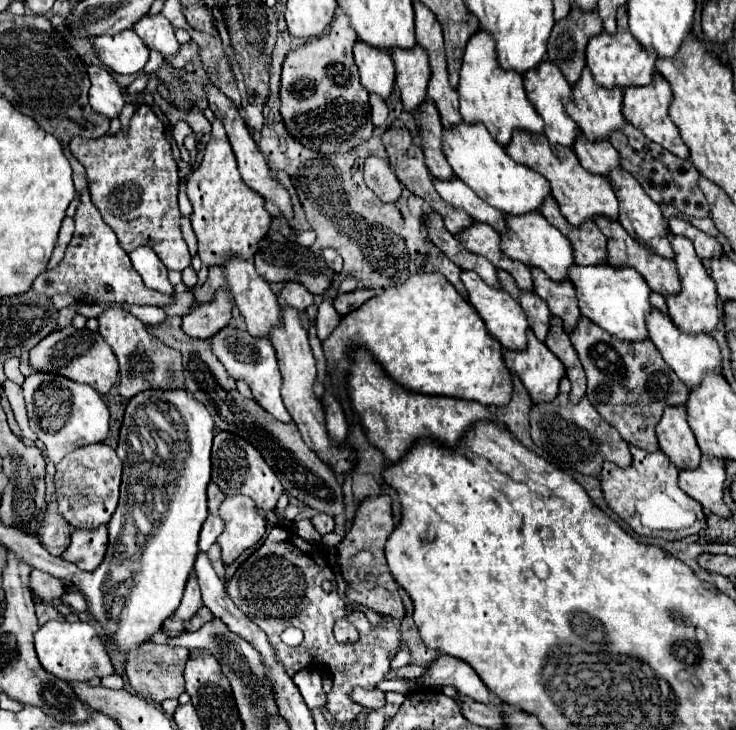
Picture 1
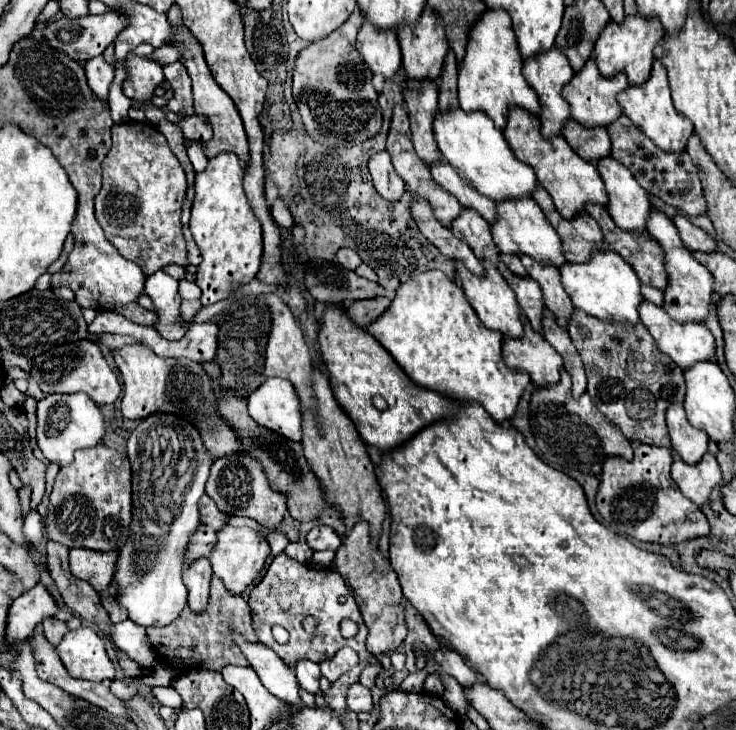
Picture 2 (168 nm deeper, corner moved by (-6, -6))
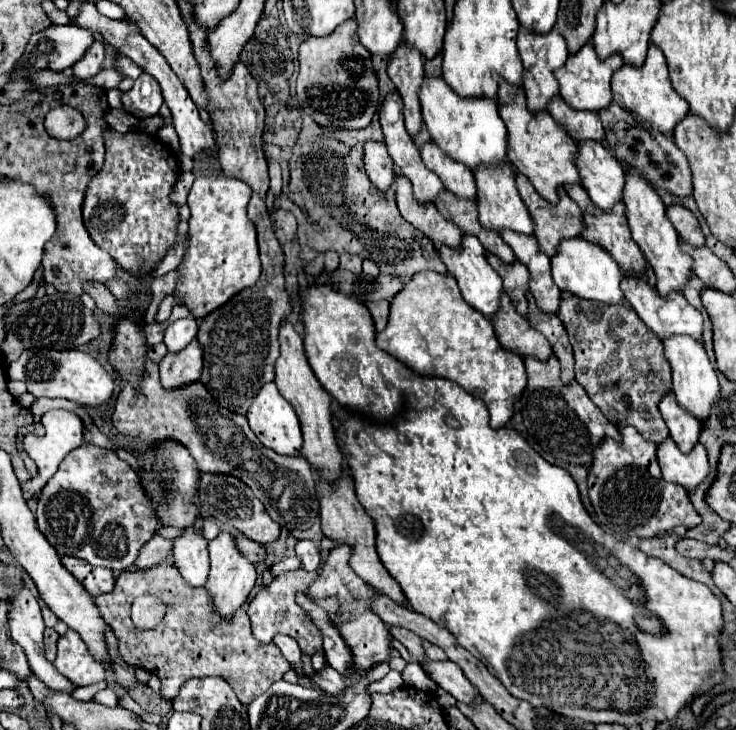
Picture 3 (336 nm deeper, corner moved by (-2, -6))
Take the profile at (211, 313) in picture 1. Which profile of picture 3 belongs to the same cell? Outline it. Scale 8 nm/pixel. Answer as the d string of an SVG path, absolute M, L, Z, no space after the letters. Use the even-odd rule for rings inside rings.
M193 340L185 350L177 354L167 354L161 364L161 386L167 390L175 390L177 386L187 386L189 382L197 382L201 376L201 366L203 366L203 356L201 356L201 346L197 340Z

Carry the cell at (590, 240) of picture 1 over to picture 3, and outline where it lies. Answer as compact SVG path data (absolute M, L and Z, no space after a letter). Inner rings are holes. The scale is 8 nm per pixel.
M517 174L517 180L515 180L515 182L517 182L519 196L521 196L521 200L525 202L527 210L529 210L529 214L531 214L531 218L533 218L533 224L535 224L533 236L537 238L537 244L539 244L539 250L541 250L541 252L553 256L553 254L557 252L557 246L559 246L561 240L565 240L565 238L575 238L575 236L581 234L581 230L583 230L583 214L581 214L579 206L567 196L567 192L565 192L563 188L559 190L559 202L557 202L557 206L553 206L551 202L547 202L545 198L541 198L541 196L537 194L537 190L531 186L531 182L529 182L523 174Z

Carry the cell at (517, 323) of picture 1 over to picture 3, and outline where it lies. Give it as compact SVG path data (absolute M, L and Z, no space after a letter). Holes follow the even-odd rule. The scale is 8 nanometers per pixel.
M465 234L461 240L461 246L457 250L449 248L449 246L441 246L439 256L441 256L443 264L447 266L447 270L453 274L453 278L457 280L465 302L469 302L475 310L479 310L481 314L491 318L499 310L499 296L503 292L503 286L501 286L501 278L497 276L497 272L489 266L481 242L477 238Z

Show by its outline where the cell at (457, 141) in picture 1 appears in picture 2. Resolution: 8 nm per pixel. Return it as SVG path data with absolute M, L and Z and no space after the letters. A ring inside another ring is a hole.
M453 108L447 114L437 110L433 132L443 158L465 182L469 182L477 192L491 198L493 202L531 196L533 188L539 186L533 168L515 158L503 132L493 126L493 120L487 114L463 112L461 108Z

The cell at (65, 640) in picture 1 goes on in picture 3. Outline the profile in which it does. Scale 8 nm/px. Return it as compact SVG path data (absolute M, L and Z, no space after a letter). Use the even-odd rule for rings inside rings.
M67 630L67 634L59 638L57 658L53 664L57 672L61 672L75 686L89 686L105 680L105 668L95 662L75 630Z

